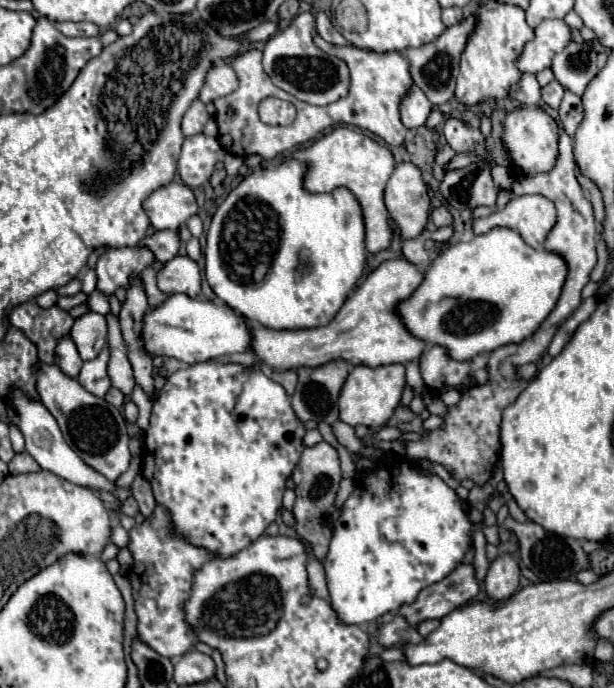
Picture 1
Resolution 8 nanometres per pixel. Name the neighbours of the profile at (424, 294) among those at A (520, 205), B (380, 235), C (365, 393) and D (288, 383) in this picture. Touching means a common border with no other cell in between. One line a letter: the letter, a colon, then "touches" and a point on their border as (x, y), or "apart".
A: touches (517, 233)
B: apart
C: apart
D: apart

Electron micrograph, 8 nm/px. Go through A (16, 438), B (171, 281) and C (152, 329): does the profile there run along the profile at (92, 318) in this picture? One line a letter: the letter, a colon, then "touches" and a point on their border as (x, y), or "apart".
A: apart
B: apart
C: apart

